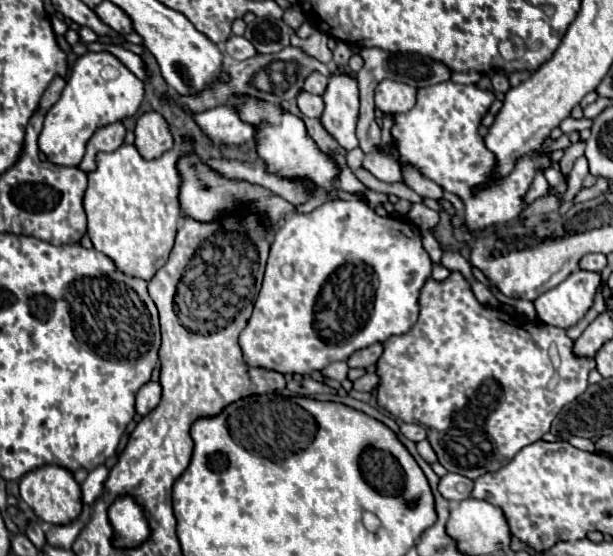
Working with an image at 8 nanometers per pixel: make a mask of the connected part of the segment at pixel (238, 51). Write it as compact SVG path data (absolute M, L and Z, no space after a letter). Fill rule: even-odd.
M231 35L231 37L225 41L225 53L231 55L233 59L237 59L237 61L243 61L243 59L253 57L257 51L255 51L255 47L253 47L245 37Z

